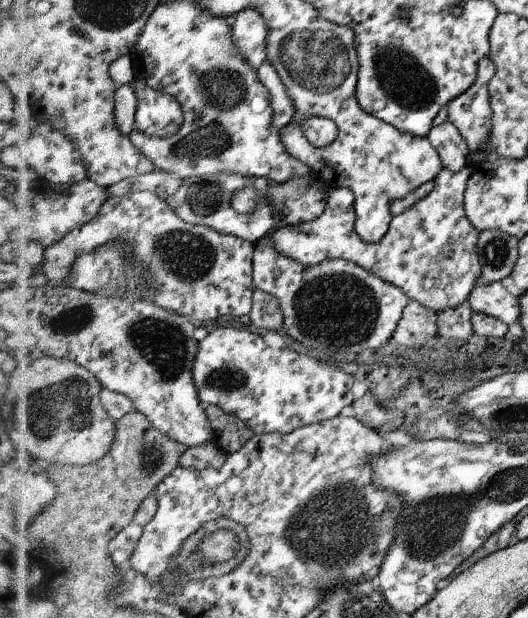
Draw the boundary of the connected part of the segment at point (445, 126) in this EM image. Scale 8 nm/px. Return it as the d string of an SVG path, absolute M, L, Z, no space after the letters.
M447 121L433 126L432 132L428 133L428 140L435 146L443 169L452 172L460 172L470 164L471 151L468 148L464 136L451 122Z

